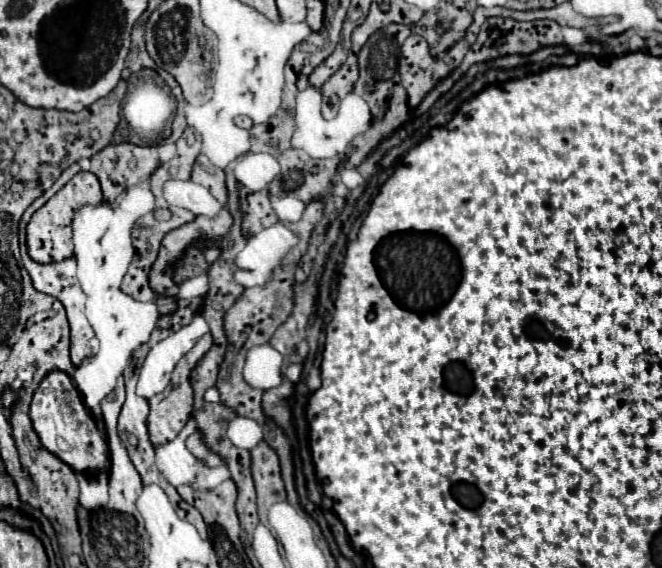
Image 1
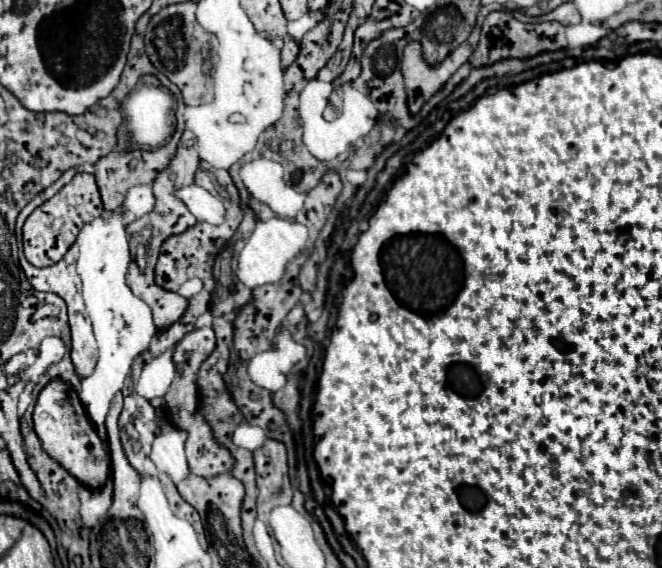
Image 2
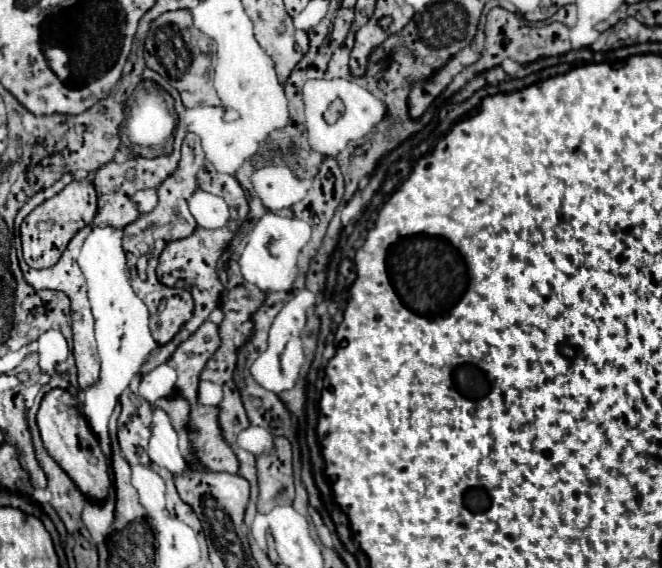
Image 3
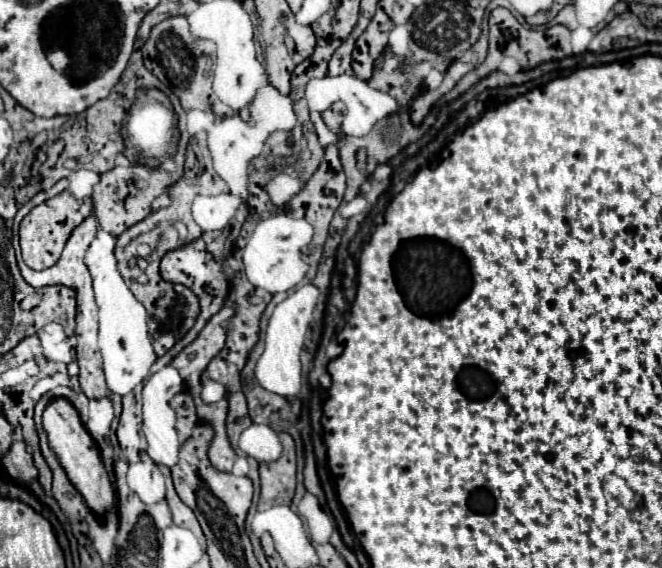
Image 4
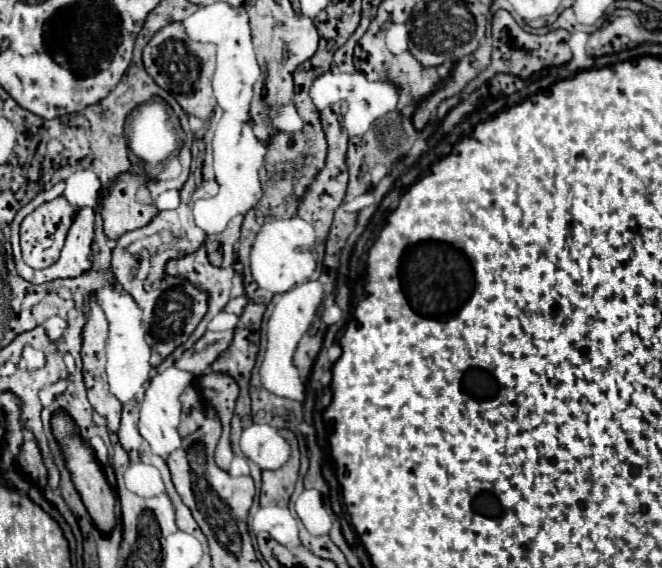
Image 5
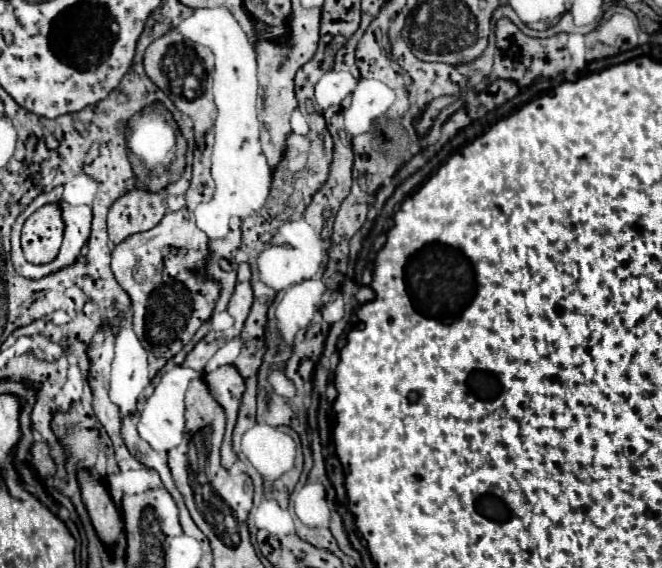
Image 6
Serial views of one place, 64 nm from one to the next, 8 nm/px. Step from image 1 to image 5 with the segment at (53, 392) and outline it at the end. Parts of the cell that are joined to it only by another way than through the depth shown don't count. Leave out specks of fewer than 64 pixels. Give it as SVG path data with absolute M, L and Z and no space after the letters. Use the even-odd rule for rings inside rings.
M58 410L52 414L50 418L50 426L52 426L52 434L56 438L56 442L60 444L62 448L62 454L64 454L64 462L66 462L66 468L72 476L72 482L74 486L78 488L80 496L82 496L82 502L88 510L88 514L92 516L92 522L96 524L98 530L102 532L112 532L118 518L116 518L116 494L112 490L112 486L108 484L106 476L104 476L104 470L100 466L100 462L96 460L94 456L94 450L90 448L90 444L78 434L78 428L74 424L74 420L64 412L64 410Z

